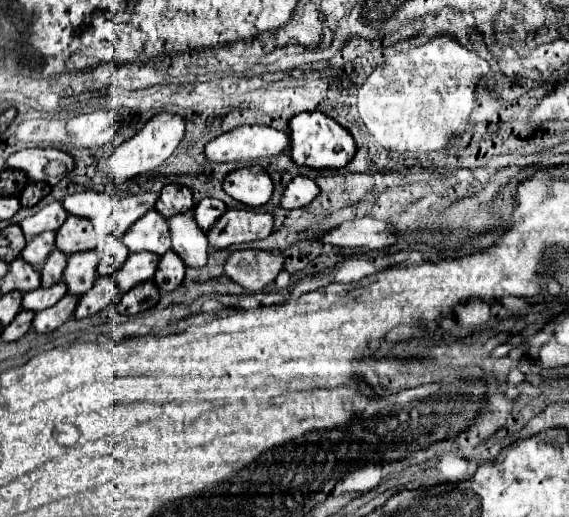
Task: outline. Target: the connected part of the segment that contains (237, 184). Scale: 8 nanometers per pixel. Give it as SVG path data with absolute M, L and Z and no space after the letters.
M248 166L228 174L224 180L224 190L238 202L254 208L254 206L264 206L272 198L274 182L264 168L260 174Z

